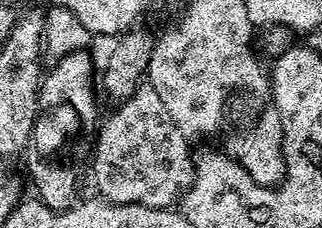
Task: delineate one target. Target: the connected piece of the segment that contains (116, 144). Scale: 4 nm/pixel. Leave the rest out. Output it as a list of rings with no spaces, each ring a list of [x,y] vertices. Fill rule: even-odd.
[[[140,86],[131,97],[122,101],[116,108],[119,109],[104,124],[102,121],[98,125],[97,135],[93,140],[95,162],[92,166],[90,163],[89,168],[90,171],[91,168],[95,171],[98,195],[113,204],[140,204],[150,208],[170,209],[195,181],[195,161],[193,151],[191,152],[190,146],[187,145],[190,144],[188,137],[183,135],[177,122],[169,118],[169,110],[165,110],[157,90],[149,86]]]

